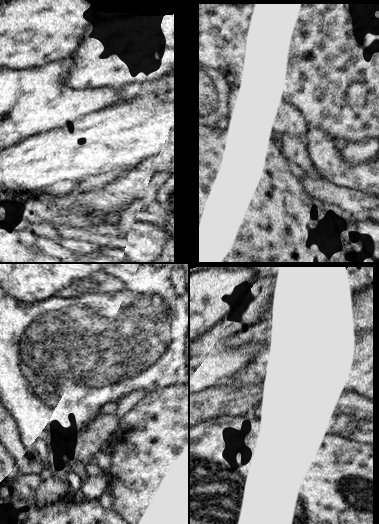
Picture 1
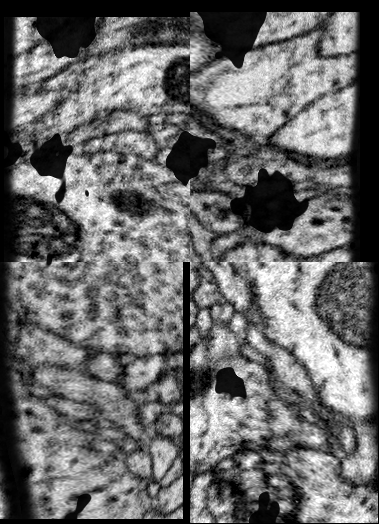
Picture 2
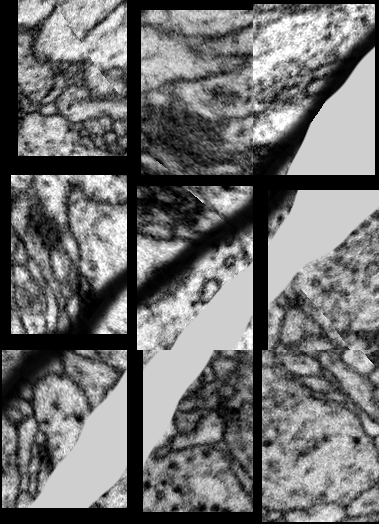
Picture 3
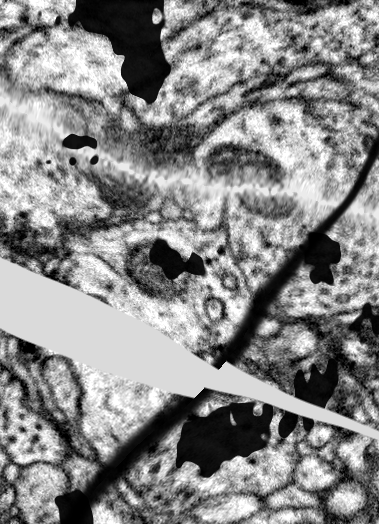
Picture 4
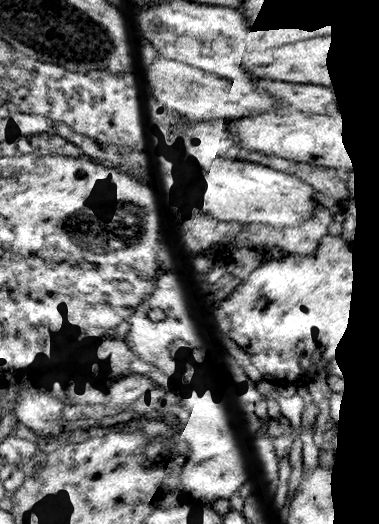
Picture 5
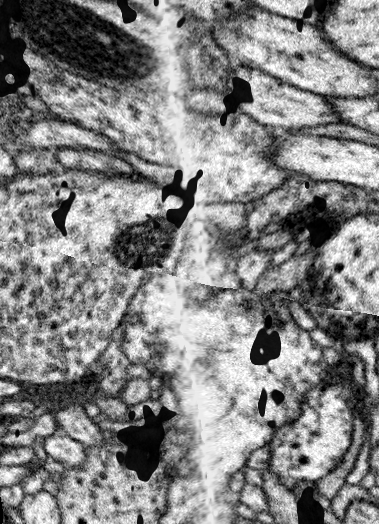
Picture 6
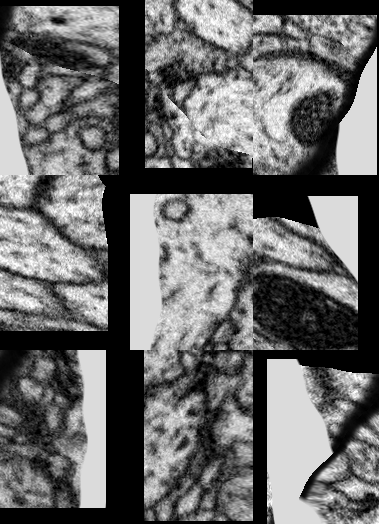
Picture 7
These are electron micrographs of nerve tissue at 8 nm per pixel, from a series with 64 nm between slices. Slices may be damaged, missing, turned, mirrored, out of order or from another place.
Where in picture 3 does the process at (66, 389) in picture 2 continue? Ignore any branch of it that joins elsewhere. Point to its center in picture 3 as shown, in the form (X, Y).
(356, 386)

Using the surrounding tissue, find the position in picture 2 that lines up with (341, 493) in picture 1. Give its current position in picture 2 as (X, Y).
(111, 205)

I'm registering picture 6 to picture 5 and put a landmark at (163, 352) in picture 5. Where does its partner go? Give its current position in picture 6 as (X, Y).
(143, 353)

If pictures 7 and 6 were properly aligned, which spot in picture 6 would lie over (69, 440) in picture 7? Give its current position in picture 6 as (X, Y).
(179, 430)

